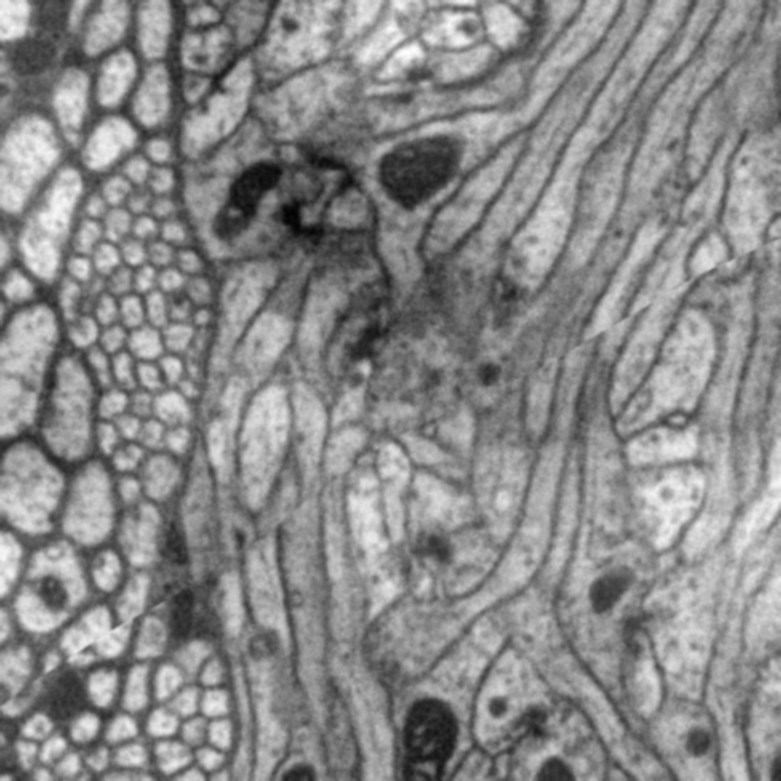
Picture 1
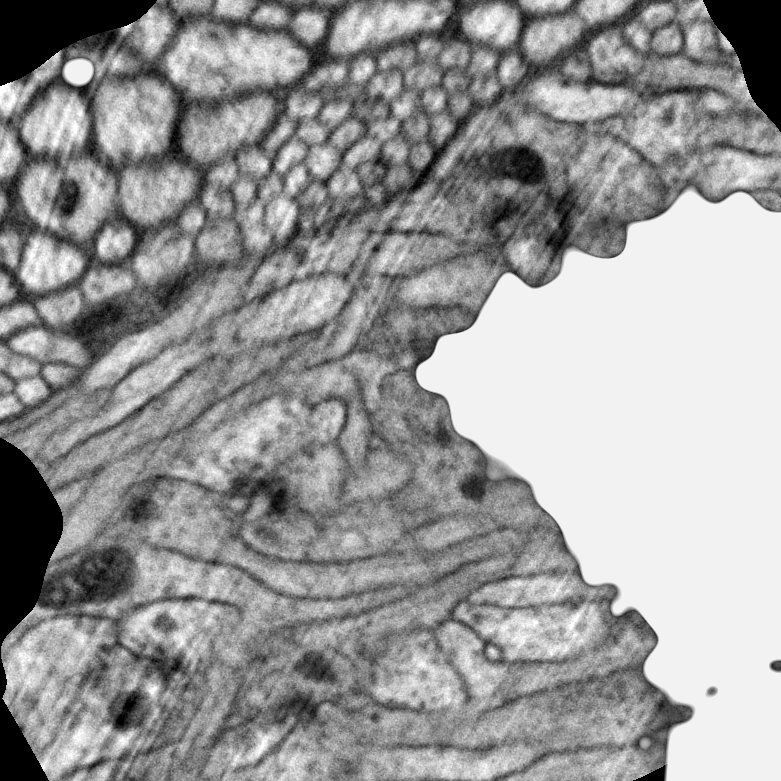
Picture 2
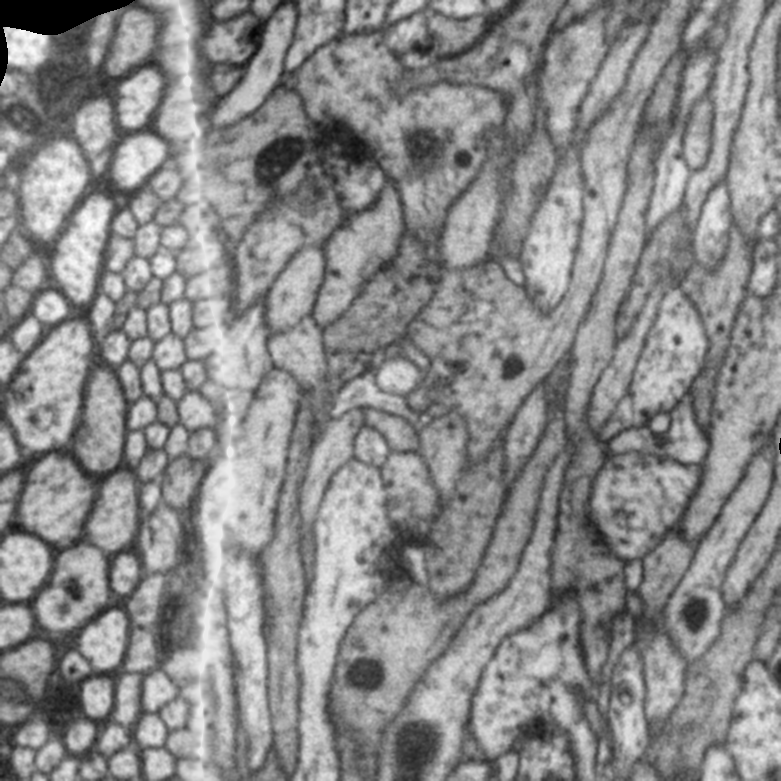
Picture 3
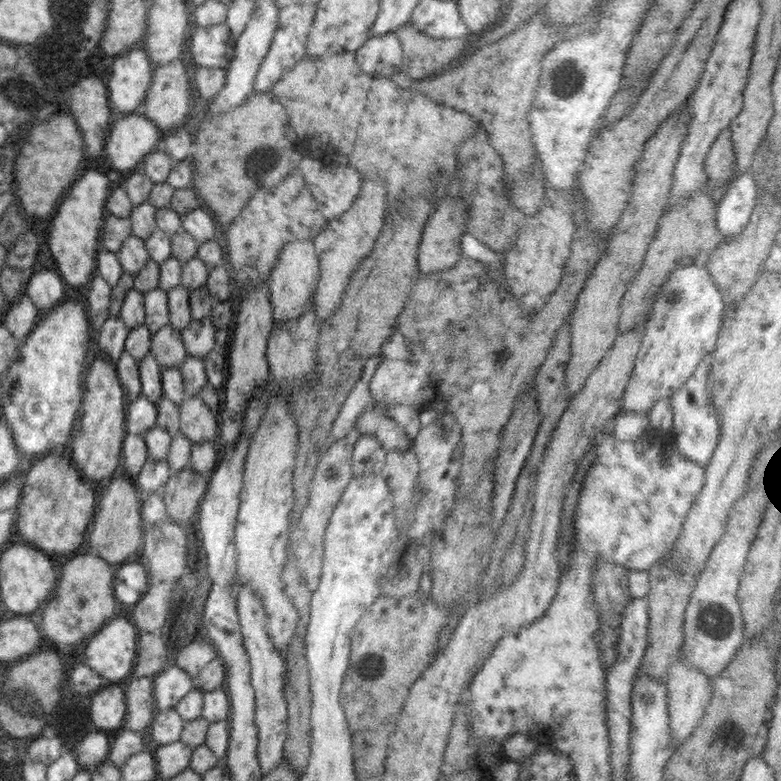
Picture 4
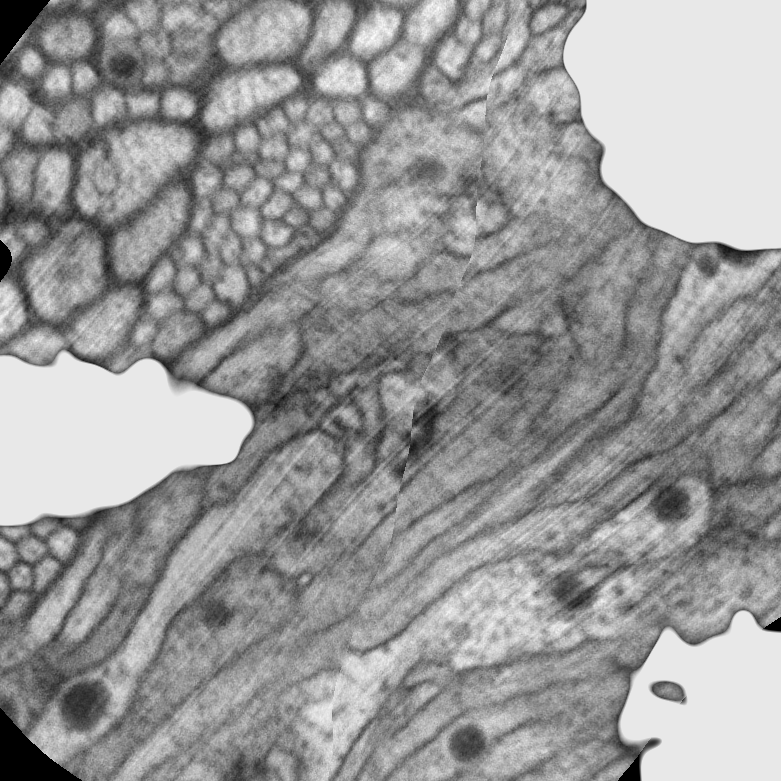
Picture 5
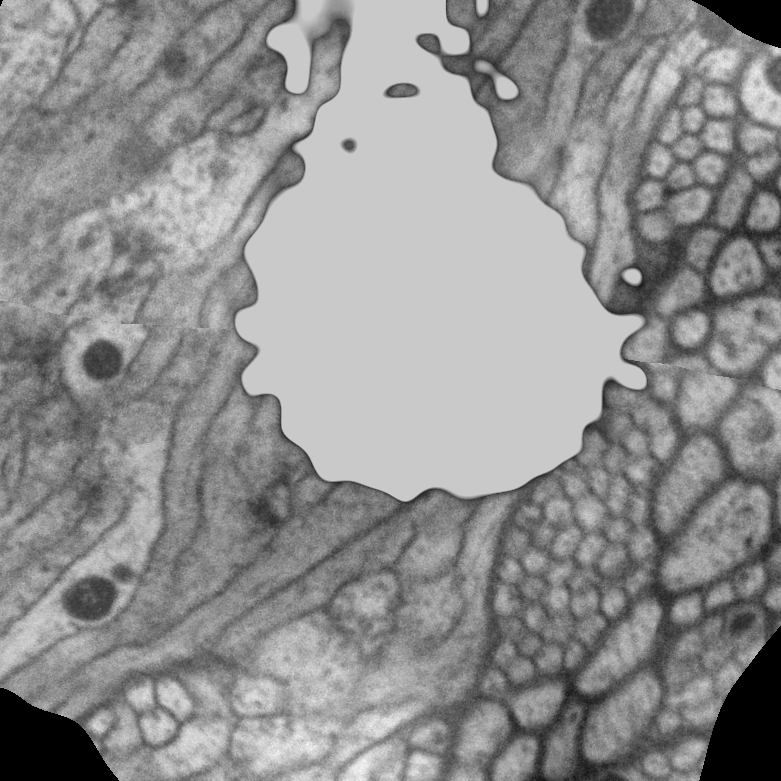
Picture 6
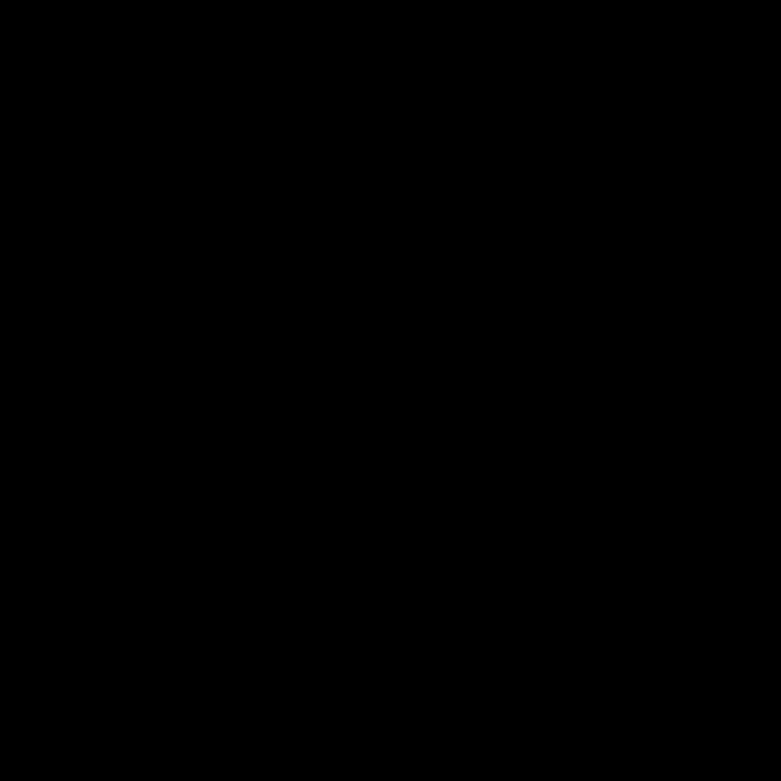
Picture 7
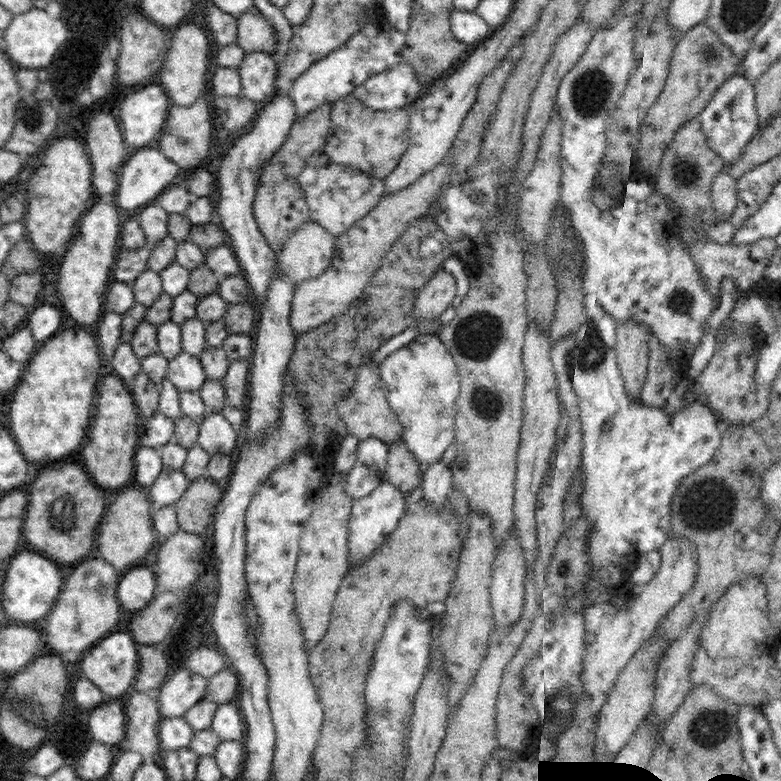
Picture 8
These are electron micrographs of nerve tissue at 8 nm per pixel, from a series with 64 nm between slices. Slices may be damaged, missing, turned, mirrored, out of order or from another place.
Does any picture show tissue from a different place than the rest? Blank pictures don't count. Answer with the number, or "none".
none

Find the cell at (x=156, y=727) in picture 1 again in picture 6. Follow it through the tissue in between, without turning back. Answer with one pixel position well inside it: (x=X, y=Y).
(x=710, y=169)

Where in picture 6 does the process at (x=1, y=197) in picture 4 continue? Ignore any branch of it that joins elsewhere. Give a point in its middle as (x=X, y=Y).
(x=692, y=693)

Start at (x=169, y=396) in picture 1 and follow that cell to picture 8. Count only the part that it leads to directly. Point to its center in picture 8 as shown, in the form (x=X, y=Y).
(x=217, y=437)

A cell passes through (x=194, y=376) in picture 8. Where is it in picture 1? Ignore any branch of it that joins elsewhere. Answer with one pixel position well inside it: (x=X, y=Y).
(x=145, y=343)

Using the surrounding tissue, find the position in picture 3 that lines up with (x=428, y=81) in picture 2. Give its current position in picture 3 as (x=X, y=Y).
(x=149, y=234)

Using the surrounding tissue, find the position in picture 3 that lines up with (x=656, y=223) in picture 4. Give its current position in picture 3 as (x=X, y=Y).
(x=645, y=229)

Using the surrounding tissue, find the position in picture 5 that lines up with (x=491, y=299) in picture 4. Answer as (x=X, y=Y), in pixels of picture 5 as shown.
(x=534, y=379)

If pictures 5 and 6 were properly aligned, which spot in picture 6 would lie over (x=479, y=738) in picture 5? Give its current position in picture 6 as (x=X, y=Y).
(x=167, y=70)

